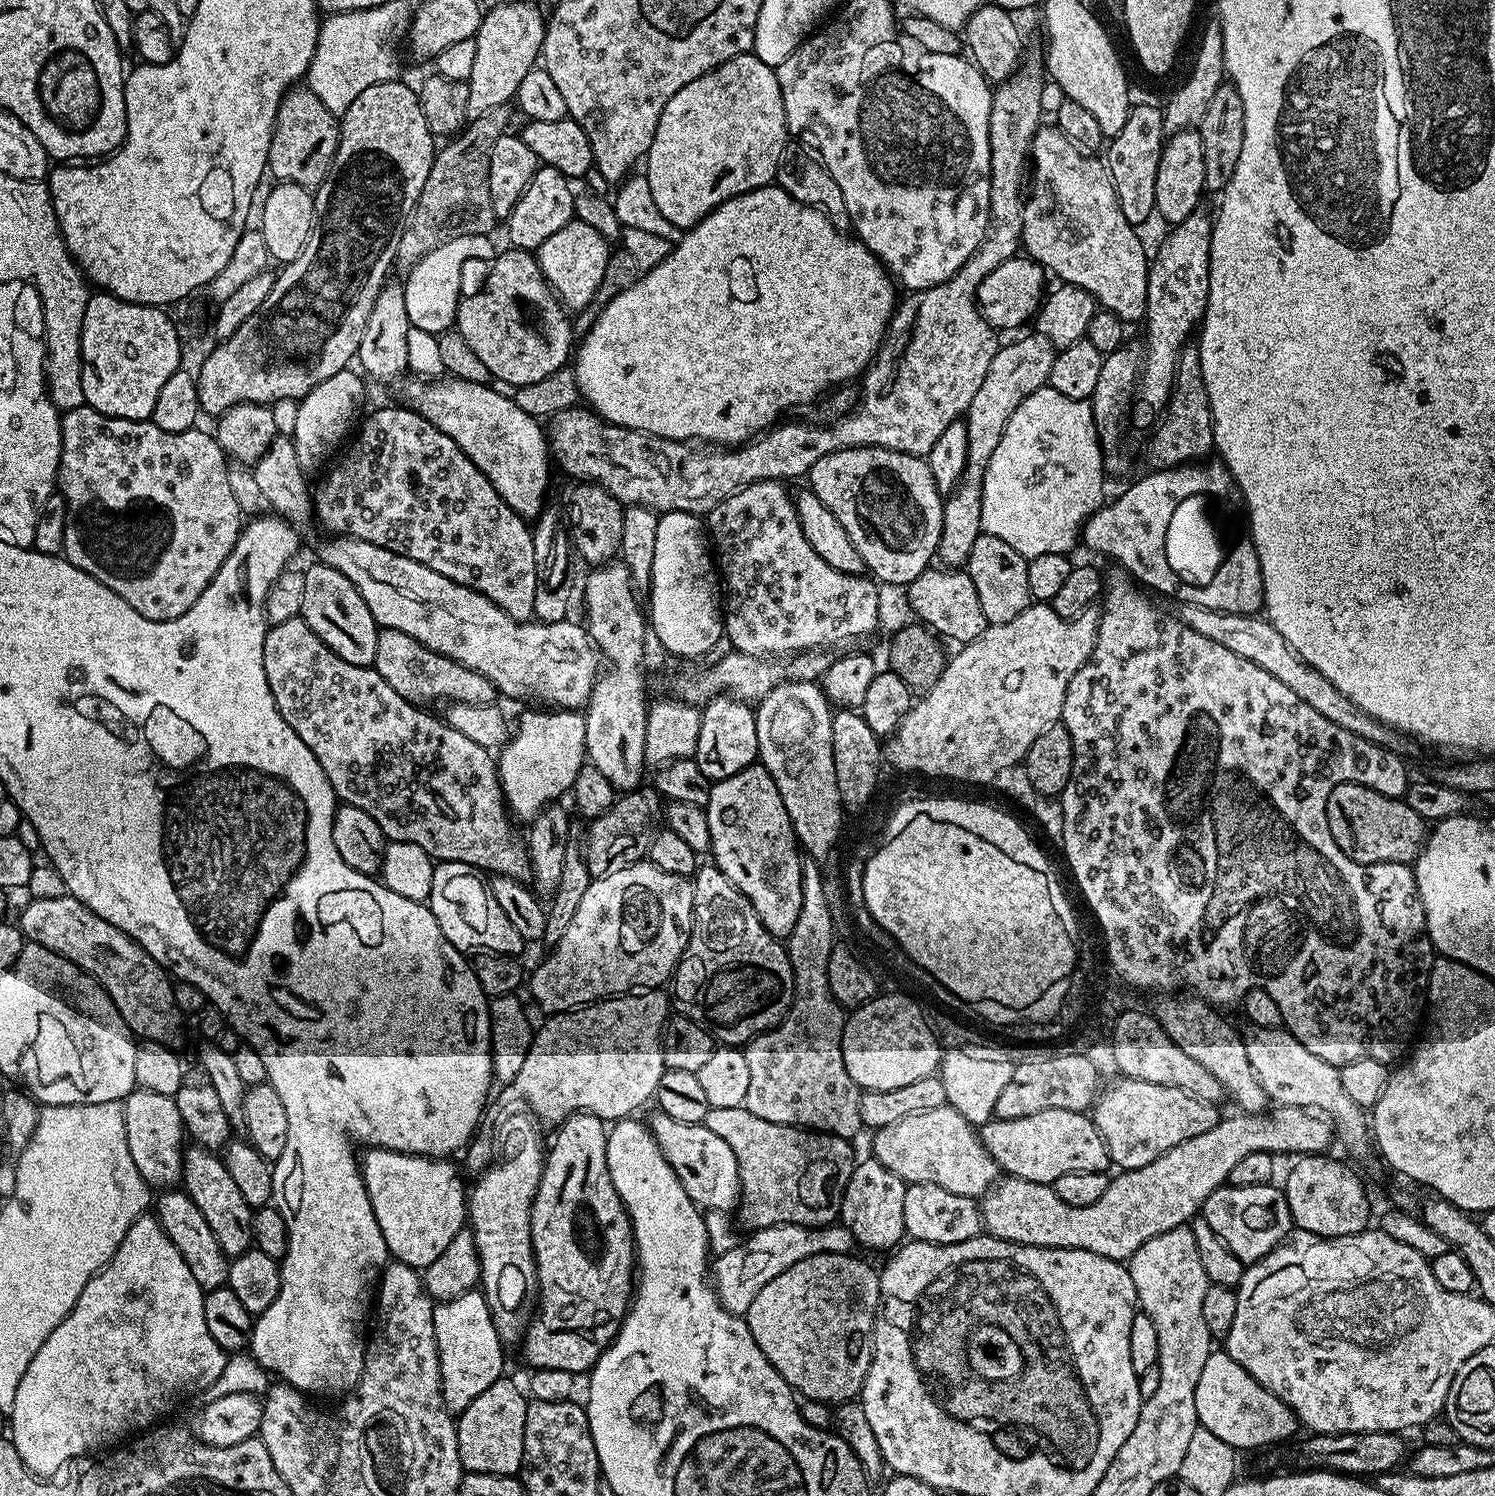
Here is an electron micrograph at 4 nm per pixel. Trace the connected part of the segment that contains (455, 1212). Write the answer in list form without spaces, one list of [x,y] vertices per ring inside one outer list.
[[[368,1148],[365,1156],[359,1161],[360,1174],[370,1198],[370,1206],[374,1210],[374,1218],[378,1218],[378,1230],[382,1230],[384,1247],[393,1261],[405,1264],[417,1270],[423,1270],[446,1251],[446,1246],[454,1242],[459,1232],[466,1228],[466,1184],[460,1181],[462,1172],[448,1158],[435,1156],[411,1156],[405,1152],[391,1152],[385,1148]]]

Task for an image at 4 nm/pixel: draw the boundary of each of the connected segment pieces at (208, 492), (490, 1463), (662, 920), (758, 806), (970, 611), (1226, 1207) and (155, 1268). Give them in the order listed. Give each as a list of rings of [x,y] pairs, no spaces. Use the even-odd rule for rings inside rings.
[[[87,406],[79,407],[72,408],[69,412],[65,411],[60,418],[60,427],[64,429],[64,445],[60,455],[58,492],[64,498],[66,509],[66,534],[62,555],[74,566],[78,566],[78,570],[86,570],[86,574],[98,578],[98,582],[102,582],[102,586],[110,586],[110,590],[114,590],[114,594],[118,594],[118,598],[126,598],[126,602],[130,602],[130,606],[134,606],[134,610],[138,610],[138,614],[142,614],[142,618],[151,620],[178,618],[182,614],[186,614],[186,610],[190,610],[190,606],[194,606],[194,602],[198,602],[202,590],[206,590],[206,586],[210,586],[214,574],[218,574],[222,562],[226,562],[230,550],[234,550],[240,537],[242,500],[241,497],[230,491],[230,478],[228,477],[230,464],[229,461],[224,461],[225,449],[216,441],[215,435],[211,431],[167,432],[152,423],[151,419],[123,420],[107,416]]]
[[[501,1378],[494,1386],[486,1386],[456,1420],[458,1454],[465,1472],[516,1476],[524,1457],[526,1410],[530,1403],[525,1389],[509,1378]]]
[[[641,862],[631,864],[629,868],[618,870],[609,876],[598,876],[593,879],[592,884],[586,890],[586,894],[582,894],[582,902],[578,902],[578,910],[574,910],[574,918],[566,926],[566,934],[562,934],[562,938],[551,949],[552,952],[536,969],[531,969],[530,979],[527,981],[526,988],[532,991],[532,1000],[538,1007],[544,1011],[544,1014],[555,1014],[558,1012],[570,1012],[574,1008],[581,1007],[585,1004],[593,1003],[597,1000],[615,997],[617,994],[628,994],[633,990],[652,990],[660,984],[664,979],[667,981],[669,977],[676,971],[676,965],[680,962],[680,956],[686,950],[688,939],[690,938],[690,930],[692,929],[692,915],[694,914],[694,890],[692,889],[692,880],[687,876],[679,876],[678,874],[666,874],[666,870],[658,870],[658,866]]]
[[[752,763],[740,773],[713,783],[706,811],[712,843],[710,856],[716,868],[746,894],[771,936],[788,937],[802,910],[804,860],[774,778],[770,778],[763,764]]]
[[[929,566],[912,584],[907,585],[908,604],[916,611],[915,619],[923,622],[941,637],[949,636],[952,640],[960,640],[961,645],[969,644],[978,634],[988,629],[986,614],[982,614],[982,606],[978,602],[978,590],[974,590],[974,582],[970,582],[967,571],[951,572],[948,568]]]
[[[1275,1183],[1241,1188],[1225,1186],[1214,1190],[1206,1198],[1202,1218],[1210,1222],[1210,1230],[1214,1230],[1214,1234],[1218,1234],[1218,1238],[1222,1238],[1222,1242],[1226,1242],[1245,1265],[1255,1264],[1279,1248],[1289,1239],[1294,1228],[1290,1206]]]
[[[145,1214],[138,1217],[130,1226],[130,1230],[126,1230],[126,1238],[122,1238],[118,1250],[112,1255],[108,1265],[98,1274],[94,1274],[94,1278],[90,1278],[90,1282],[86,1282],[86,1290],[82,1290],[82,1294],[78,1294],[78,1302],[74,1302],[74,1310],[70,1310],[70,1314],[66,1314],[66,1318],[62,1318],[62,1322],[58,1322],[58,1326],[54,1326],[50,1338],[46,1338],[46,1342],[42,1342],[38,1354],[34,1354],[30,1366],[26,1366],[26,1374],[22,1374],[22,1382],[18,1382],[18,1394],[14,1394],[14,1406],[10,1413],[10,1419],[12,1419],[10,1439],[24,1460],[25,1468],[29,1469],[32,1475],[41,1478],[47,1477],[51,1470],[56,1470],[63,1464],[68,1464],[71,1460],[86,1455],[87,1452],[96,1452],[99,1448],[111,1449],[137,1434],[151,1429],[153,1425],[167,1417],[164,1415],[183,1396],[188,1396],[191,1392],[203,1393],[215,1382],[218,1374],[222,1374],[228,1356],[224,1349],[218,1346],[218,1342],[214,1342],[214,1338],[210,1338],[210,1330],[206,1330],[204,1294],[204,1289],[198,1286],[198,1282],[194,1282],[194,1274],[190,1274],[190,1266],[186,1266],[182,1254],[178,1254],[178,1246],[174,1246],[174,1242],[170,1242],[166,1230],[162,1230],[155,1215]]]

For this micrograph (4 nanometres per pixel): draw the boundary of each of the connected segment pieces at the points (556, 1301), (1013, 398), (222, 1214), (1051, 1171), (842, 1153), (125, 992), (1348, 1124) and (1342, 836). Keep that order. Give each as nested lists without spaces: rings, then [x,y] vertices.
[[[575,1112],[559,1125],[556,1141],[546,1152],[544,1173],[532,1203],[530,1234],[536,1259],[538,1311],[522,1337],[524,1360],[529,1369],[566,1370],[587,1373],[596,1359],[608,1349],[624,1322],[634,1291],[636,1244],[632,1241],[632,1223],[623,1202],[614,1190],[606,1166],[608,1133],[605,1121],[589,1112]]]
[[[1039,334],[1024,336],[1013,344],[1005,343],[994,354],[994,362],[990,362],[990,370],[986,370],[986,378],[982,378],[982,386],[978,386],[978,394],[974,394],[974,402],[970,402],[966,413],[966,438],[969,453],[987,454],[1002,442],[1002,434],[1006,430],[1006,422],[1014,410],[1034,390],[1045,387],[1048,383],[1050,366],[1054,366],[1057,349],[1046,337]]]
[[[188,1146],[184,1149],[184,1175],[182,1177],[183,1191],[202,1210],[202,1218],[214,1230],[214,1238],[222,1246],[225,1256],[241,1256],[243,1252],[253,1247],[252,1243],[252,1214],[246,1198],[242,1198],[242,1190],[230,1178],[230,1170],[226,1170],[223,1159],[208,1148]]]
[[[1038,1110],[1026,1118],[991,1119],[979,1125],[980,1141],[1007,1175],[1051,1186],[1062,1174],[1074,1170],[1108,1172],[1108,1147],[1091,1115],[1074,1110]]]
[[[743,1106],[709,1108],[703,1123],[734,1150],[740,1179],[738,1213],[748,1230],[779,1224],[821,1228],[839,1217],[844,1188],[854,1167],[849,1141],[790,1124],[766,1122]]]
[[[64,895],[62,898],[38,898],[29,899],[24,913],[18,919],[18,927],[24,933],[25,941],[42,946],[62,958],[66,958],[71,964],[77,964],[87,976],[92,977],[104,992],[114,1002],[120,1017],[126,1022],[126,1026],[133,1034],[144,1042],[153,1044],[175,1045],[175,1040],[180,1036],[180,1020],[182,1013],[176,1009],[174,1002],[174,980],[161,964],[158,964],[138,942],[134,942],[118,926],[110,926],[98,914],[94,914],[78,898]]]
[[[1253,1027],[1251,1031],[1244,1036],[1246,1055],[1269,1101],[1276,1106],[1319,1110],[1330,1121],[1335,1139],[1344,1143],[1346,1151],[1356,1156],[1366,1155],[1368,1144],[1370,1148],[1370,1120],[1365,1109],[1352,1101],[1343,1089],[1339,1067],[1306,1050],[1306,1046],[1302,1046],[1302,1042],[1298,1042],[1298,1038],[1294,1038],[1294,1034],[1283,1027]]]
[[[1336,784],[1326,802],[1326,818],[1334,842],[1359,864],[1411,865],[1424,849],[1426,821],[1403,799],[1378,794],[1378,790],[1361,784]]]

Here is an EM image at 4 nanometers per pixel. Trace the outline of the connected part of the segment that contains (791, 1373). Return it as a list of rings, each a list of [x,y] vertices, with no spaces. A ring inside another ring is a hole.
[[[818,1254],[814,1258],[806,1258],[790,1266],[790,1270],[782,1270],[774,1282],[766,1282],[762,1290],[758,1290],[758,1298],[750,1302],[750,1310],[746,1314],[750,1334],[754,1334],[754,1342],[758,1342],[758,1350],[766,1354],[766,1358],[782,1374],[782,1378],[791,1386],[792,1391],[801,1397],[810,1400],[820,1400],[829,1406],[837,1406],[844,1401],[855,1401],[860,1395],[860,1388],[864,1385],[864,1379],[868,1373],[868,1367],[872,1361],[872,1331],[876,1325],[876,1310],[880,1307],[880,1277],[877,1269],[871,1268],[864,1260],[859,1260],[856,1254],[843,1256],[842,1254]]]

